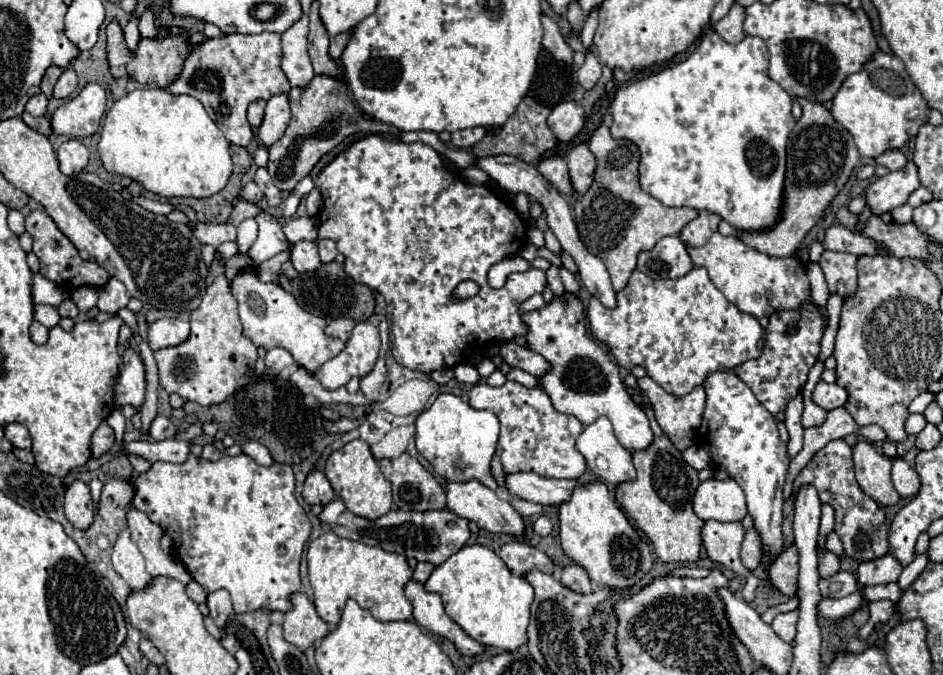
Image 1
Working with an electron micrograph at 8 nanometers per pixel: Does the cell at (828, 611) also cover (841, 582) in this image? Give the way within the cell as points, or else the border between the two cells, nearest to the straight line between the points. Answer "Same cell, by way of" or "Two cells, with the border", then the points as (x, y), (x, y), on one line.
Two cells, with the border (824, 597), (839, 599), (845, 598), (845, 596), (849, 596), (849, 594), (854, 594), (855, 592)

